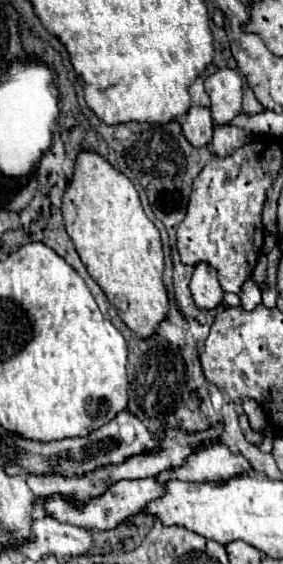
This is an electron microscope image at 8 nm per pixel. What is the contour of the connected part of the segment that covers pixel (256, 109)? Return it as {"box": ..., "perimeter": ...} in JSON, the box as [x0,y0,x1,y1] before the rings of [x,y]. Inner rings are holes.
{"box":[241,88,265,116],"perimeter":[[[249,88],[249,90],[245,90],[245,94],[243,94],[243,108],[241,108],[241,114],[245,114],[245,116],[253,116],[253,114],[259,114],[259,112],[263,112],[265,108],[261,106],[261,102],[255,98],[255,94],[253,94],[253,90]]]}

